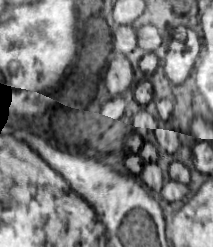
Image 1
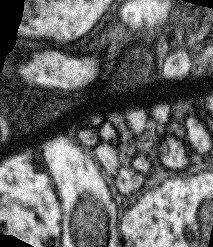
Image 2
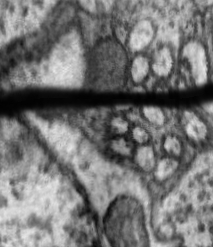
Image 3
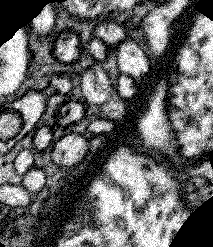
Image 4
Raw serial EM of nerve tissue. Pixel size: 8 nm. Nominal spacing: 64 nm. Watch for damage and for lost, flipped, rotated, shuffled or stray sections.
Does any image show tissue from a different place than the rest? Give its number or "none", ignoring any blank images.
none

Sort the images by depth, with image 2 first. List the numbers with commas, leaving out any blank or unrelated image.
2, 3, 1, 4

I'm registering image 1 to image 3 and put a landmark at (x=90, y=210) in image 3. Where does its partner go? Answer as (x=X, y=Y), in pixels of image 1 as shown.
(x=103, y=222)

